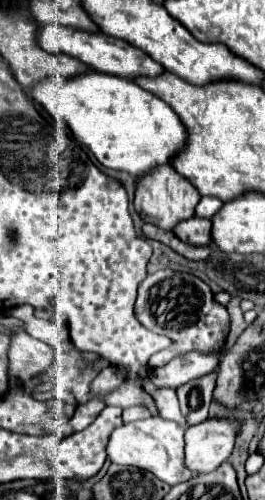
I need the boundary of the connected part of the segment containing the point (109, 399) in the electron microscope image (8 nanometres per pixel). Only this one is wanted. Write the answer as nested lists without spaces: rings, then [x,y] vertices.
[[[125,379],[117,389],[109,391],[107,395],[101,397],[105,405],[117,405],[117,407],[135,407],[135,405],[147,405],[151,415],[159,415],[153,397],[141,387],[139,381],[129,381]]]

